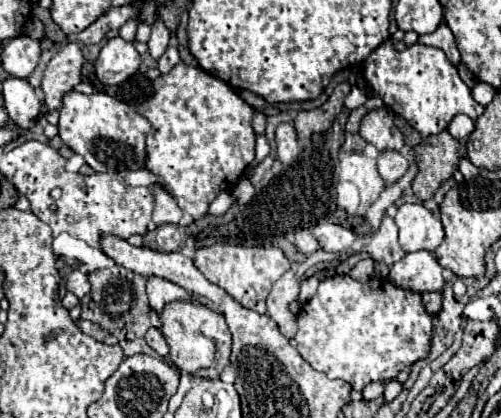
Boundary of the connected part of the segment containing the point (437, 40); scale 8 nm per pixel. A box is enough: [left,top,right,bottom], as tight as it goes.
[419,24,459,64]

